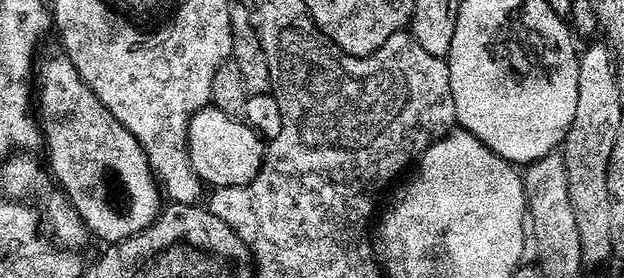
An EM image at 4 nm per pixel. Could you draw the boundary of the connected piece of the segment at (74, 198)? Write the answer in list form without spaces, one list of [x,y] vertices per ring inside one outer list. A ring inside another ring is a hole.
[[[64,55],[53,56],[42,64],[40,61],[35,72],[35,112],[39,117],[43,149],[49,155],[49,164],[53,167],[52,179],[59,185],[60,191],[69,197],[74,210],[80,214],[81,221],[92,235],[94,232],[104,242],[116,242],[139,234],[153,224],[163,207],[163,196],[149,168],[145,149],[101,105],[93,91],[81,81],[75,66]]]

